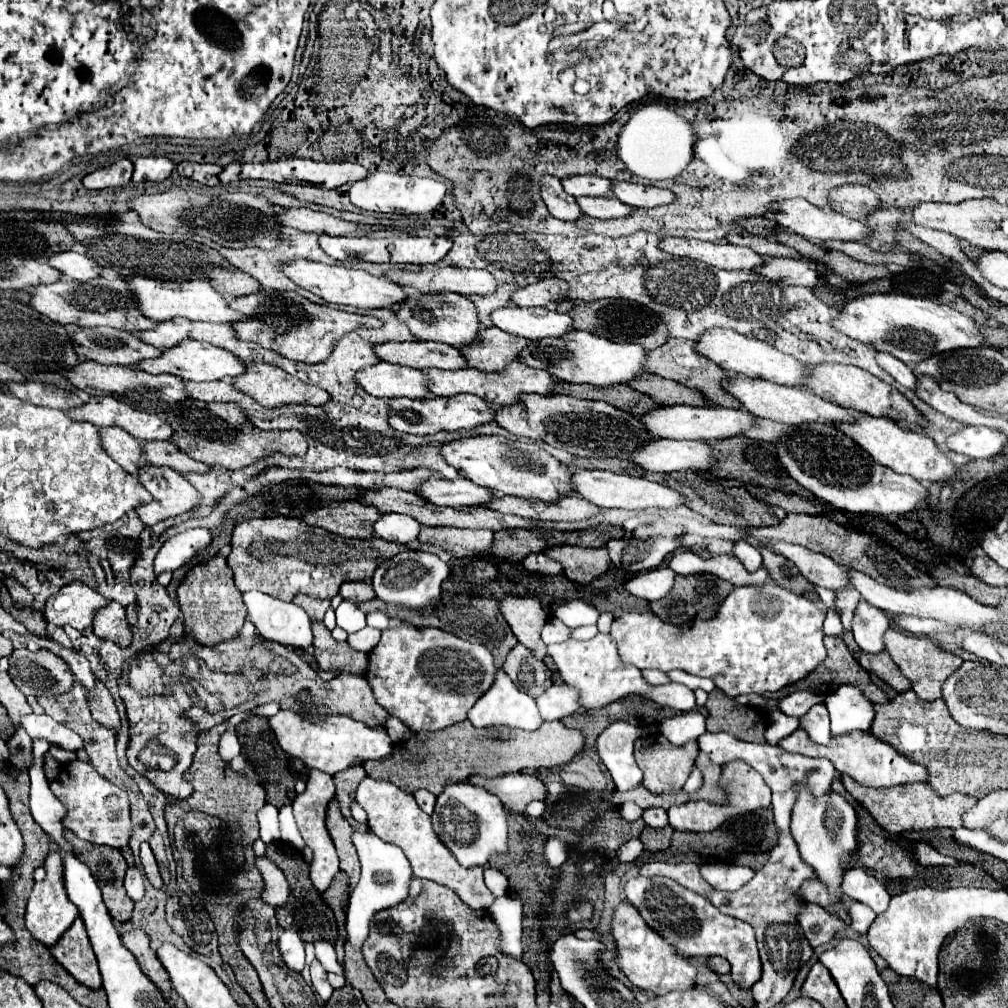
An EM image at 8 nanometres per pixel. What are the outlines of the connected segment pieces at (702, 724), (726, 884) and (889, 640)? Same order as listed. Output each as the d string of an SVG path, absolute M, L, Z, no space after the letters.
M688 711L662 721L658 729L672 745L680 747L686 745L688 741L696 741L700 735L706 733L706 719L696 711Z
M708 863L708 865L702 865L700 871L702 871L702 877L714 889L722 889L722 891L736 891L754 877L754 871L750 867L726 865L726 863Z
M890 627L884 633L884 643L886 643L886 651L892 655L892 659L896 661L896 665L904 673L904 677L908 677L912 681L912 691L922 701L940 699L942 697L942 683L946 681L948 675L952 675L962 665L960 657L940 649L928 637L910 637L910 635L904 635L902 631L894 629L894 627Z

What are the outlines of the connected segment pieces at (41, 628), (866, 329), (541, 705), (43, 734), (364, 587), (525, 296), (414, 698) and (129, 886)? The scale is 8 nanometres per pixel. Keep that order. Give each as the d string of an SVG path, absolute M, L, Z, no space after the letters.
M14 609L14 619L20 621L32 635L46 637L46 619L38 609Z
M874 293L858 297L844 305L840 317L834 321L834 327L856 341L890 353L892 357L904 361L910 369L916 367L910 363L920 363L938 353L986 345L982 333L978 331L978 323L972 317L946 303L902 293Z
M552 685L538 699L538 711L544 723L564 719L580 709L578 691L568 685Z
M36 713L24 715L24 721L20 721L20 725L32 739L34 737L36 739L46 739L46 741L50 741L50 745L58 745L62 749L78 751L84 745L84 741L72 729L58 723L56 719L52 719L46 713L42 713L42 715L36 715Z
M356 581L356 583L344 583L340 587L340 595L344 601L352 601L352 603L364 603L368 599L374 597L374 589L370 583L364 581Z
M552 277L552 279L542 279L536 285L518 289L512 295L512 301L518 307L546 307L548 303L564 301L566 299L564 293L568 293L568 283Z
M400 623L382 631L380 643L368 655L366 679L374 689L376 701L392 715L408 725L414 733L438 731L466 719L468 709L492 687L496 667L492 653L480 643L468 643L442 629L416 629L410 623Z
M130 867L124 877L124 887L132 901L140 901L144 897L144 879L136 867Z

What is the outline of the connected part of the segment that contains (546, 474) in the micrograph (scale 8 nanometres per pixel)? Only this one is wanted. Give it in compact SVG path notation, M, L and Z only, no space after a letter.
M478 435L478 437L468 437L460 441L452 441L442 445L442 457L452 465L462 477L474 481L476 485L492 489L496 495L514 495L514 497L528 497L528 499L540 499L540 501L556 501L556 497L566 497L566 493L572 493L572 485L568 481L572 479L572 469L540 449L536 443L524 443L524 441L510 441L500 435Z

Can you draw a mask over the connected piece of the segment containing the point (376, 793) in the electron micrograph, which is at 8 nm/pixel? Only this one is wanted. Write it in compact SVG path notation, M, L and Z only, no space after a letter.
M366 777L358 785L356 801L362 805L362 809L366 809L370 829L380 839L390 841L390 843L398 845L404 851L404 855L408 857L408 861L412 865L414 877L430 879L434 883L440 883L440 885L446 885L446 887L454 889L456 895L466 905L470 905L472 909L488 909L488 905L492 905L494 897L488 891L488 887L484 885L482 869L464 869L464 867L458 865L458 861L452 857L452 853L440 843L436 833L432 831L430 815L426 815L416 805L412 795L400 791L396 785L392 785L388 781L376 781L372 777Z

